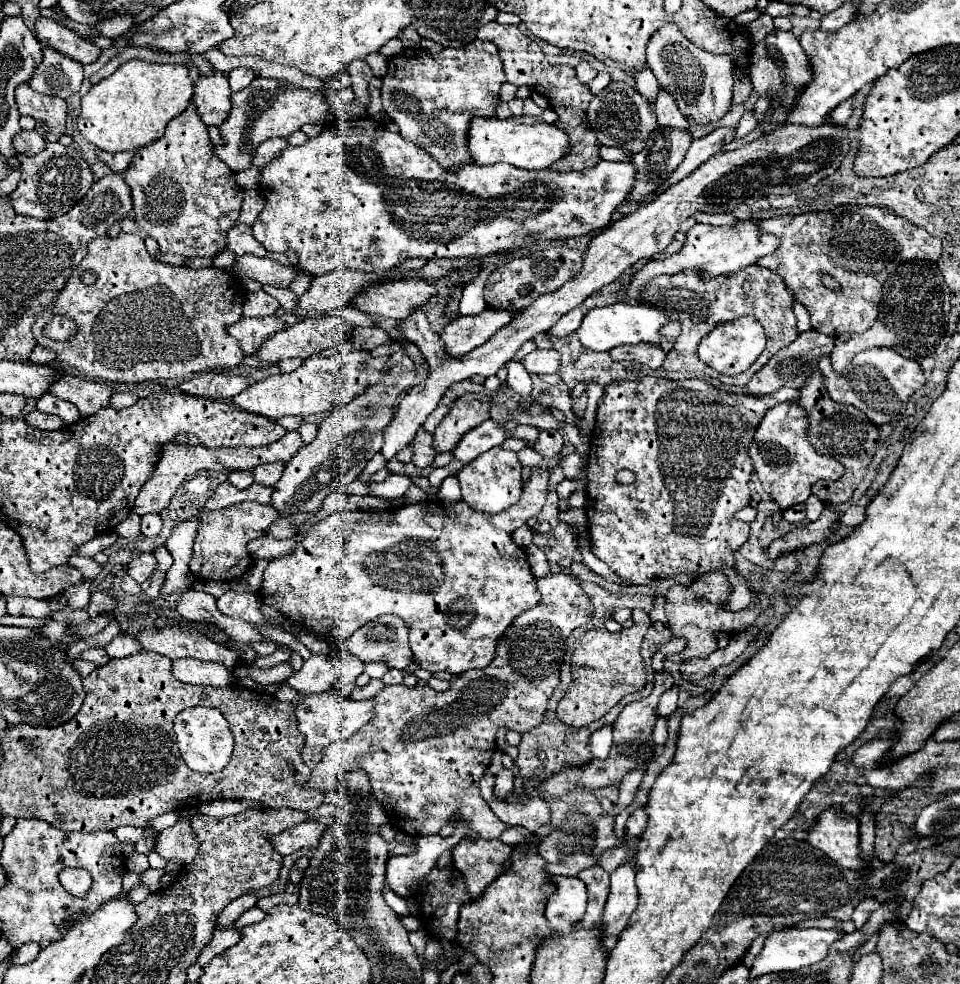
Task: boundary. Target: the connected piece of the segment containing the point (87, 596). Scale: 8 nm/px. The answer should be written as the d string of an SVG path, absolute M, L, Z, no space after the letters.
M81 581L81 583L73 585L73 587L69 587L69 589L65 591L67 605L69 605L71 609L83 609L83 607L87 607L89 601L91 601L91 591L89 591L89 587L91 587L91 581Z

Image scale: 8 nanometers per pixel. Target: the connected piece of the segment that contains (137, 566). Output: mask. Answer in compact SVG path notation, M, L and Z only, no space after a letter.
M141 553L141 555L137 555L137 557L129 563L127 573L129 573L137 583L143 583L143 581L147 581L147 579L151 577L151 573L155 571L155 567L157 567L155 557L153 557L151 553Z

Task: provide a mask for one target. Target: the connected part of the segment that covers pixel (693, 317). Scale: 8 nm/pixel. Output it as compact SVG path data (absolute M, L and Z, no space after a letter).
M749 265L733 275L717 275L705 279L701 273L681 271L675 275L661 275L649 281L649 285L641 291L639 303L649 303L667 311L683 313L683 333L673 343L673 349L667 353L663 367L668 371L704 371L707 366L699 361L697 347L701 339L715 329L715 325L729 321L729 317L755 317L767 335L767 347L759 359L759 365L765 365L779 349L787 347L795 341L795 315L793 305L795 297L787 289L785 281L759 265Z

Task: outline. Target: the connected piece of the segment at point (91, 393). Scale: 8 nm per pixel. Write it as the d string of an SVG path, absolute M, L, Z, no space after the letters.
M67 375L67 377L61 377L61 381L57 381L49 389L49 393L59 399L71 401L79 409L81 417L89 417L91 413L97 413L99 409L109 407L113 389L99 381Z

